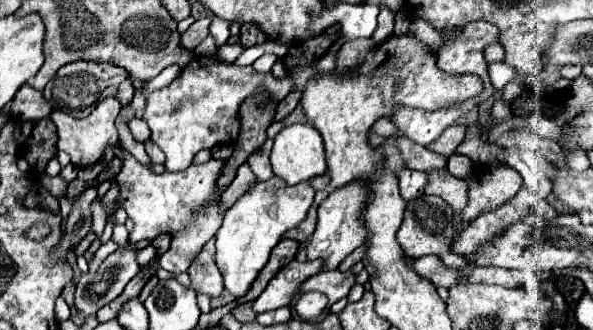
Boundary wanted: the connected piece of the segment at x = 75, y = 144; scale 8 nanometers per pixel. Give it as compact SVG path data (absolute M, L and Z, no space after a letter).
M108 97L104 99L86 119L74 119L66 113L60 113L60 111L52 111L50 119L56 123L58 127L58 143L56 147L60 151L66 151L70 155L70 163L76 165L78 169L80 167L90 167L92 163L100 161L100 155L104 155L104 147L114 141L114 143L120 143L120 137L118 137L118 131L114 127L114 121L120 113L120 101L114 99L114 97Z

